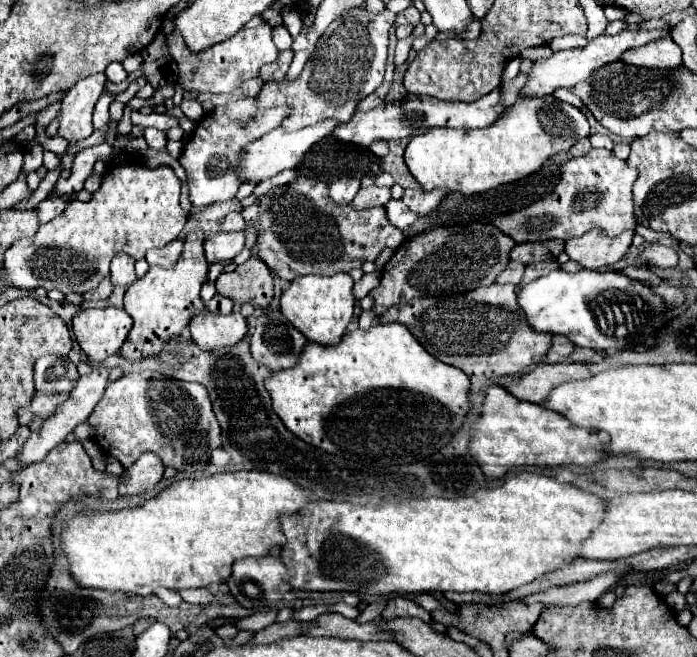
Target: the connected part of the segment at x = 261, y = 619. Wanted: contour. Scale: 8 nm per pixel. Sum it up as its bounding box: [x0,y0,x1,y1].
[235,611,275,633]

